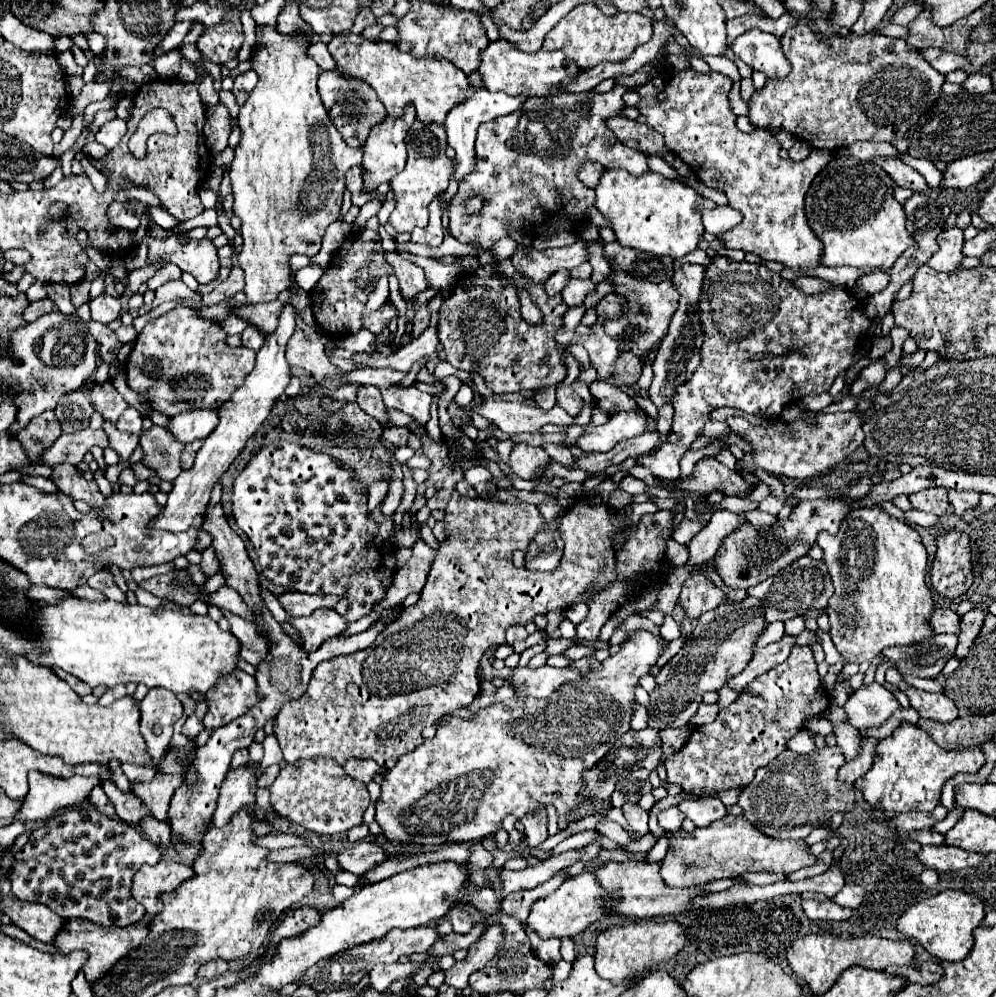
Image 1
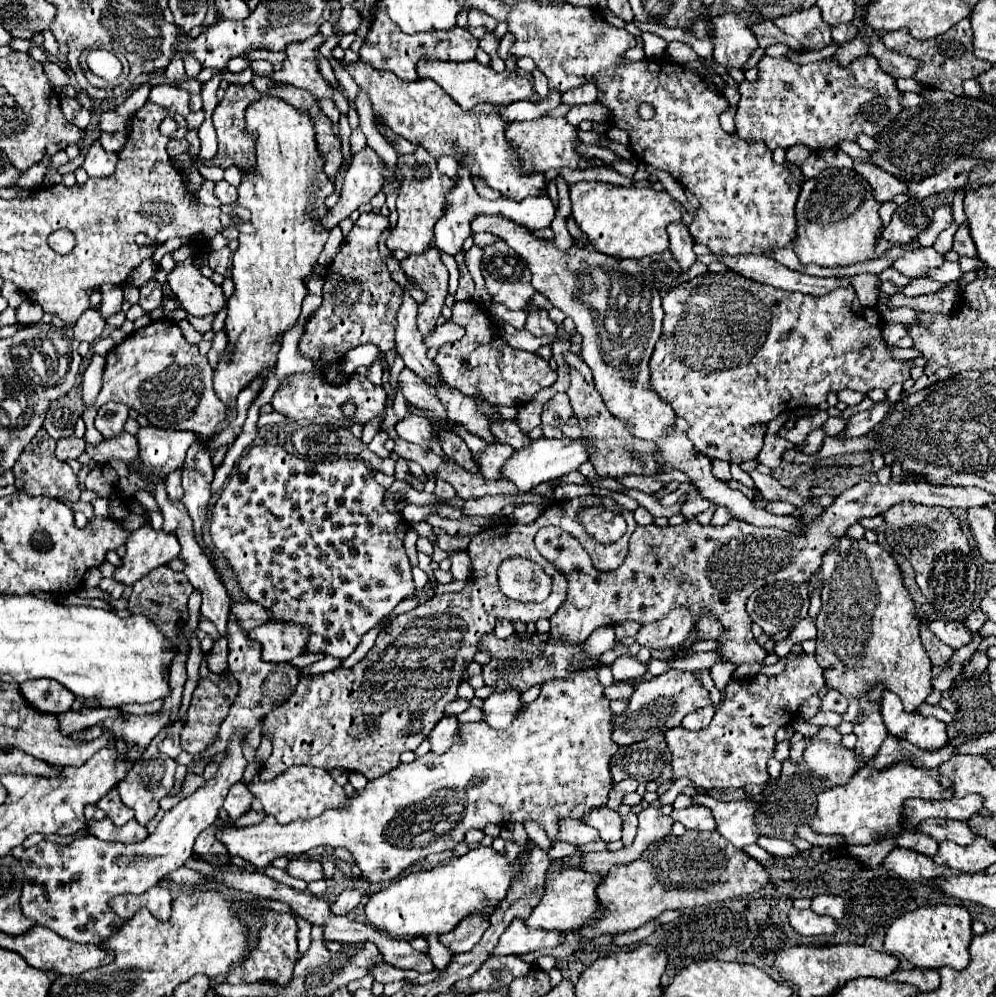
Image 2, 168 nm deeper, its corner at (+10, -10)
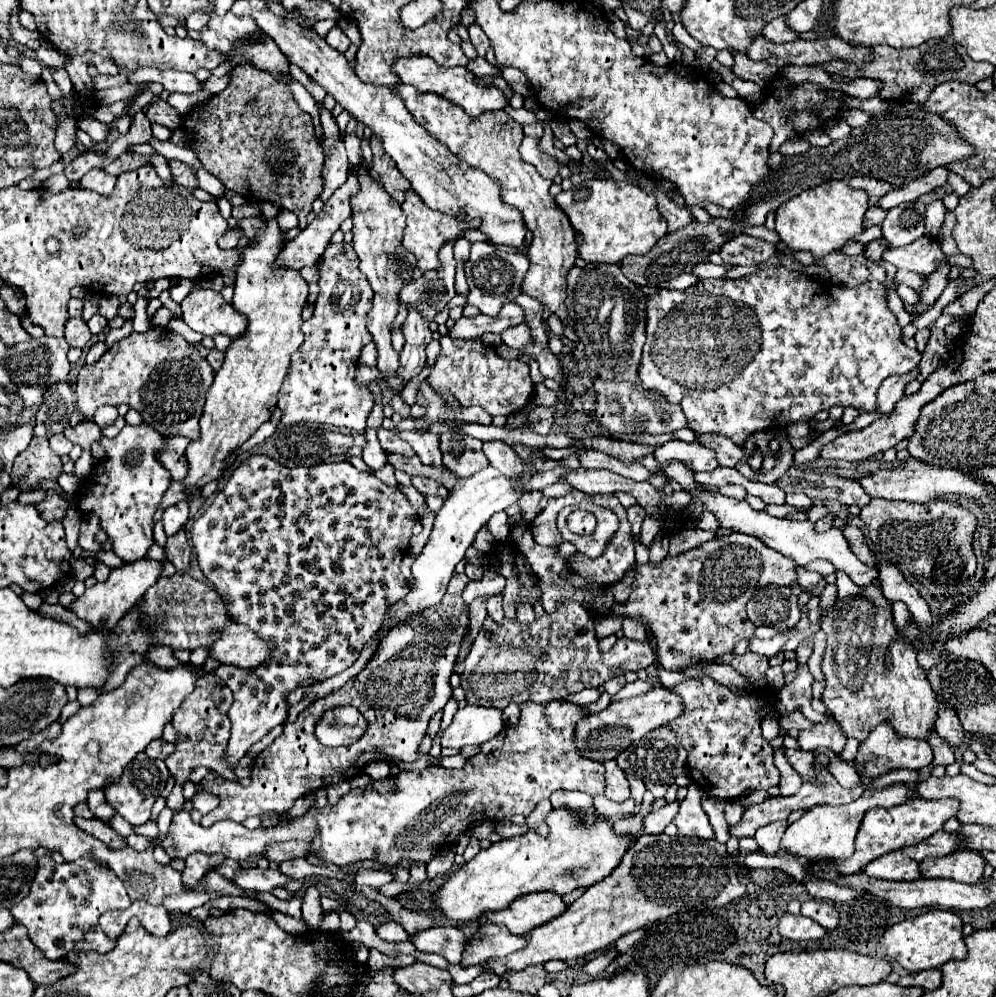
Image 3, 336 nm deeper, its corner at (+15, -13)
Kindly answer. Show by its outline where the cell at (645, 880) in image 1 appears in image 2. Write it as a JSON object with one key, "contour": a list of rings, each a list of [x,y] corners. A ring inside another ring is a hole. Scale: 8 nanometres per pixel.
{"contour":[[[584,869],[554,871],[546,875],[544,895],[540,903],[532,909],[530,917],[524,919],[524,923],[530,929],[548,929],[548,931],[570,931],[570,929],[576,931],[582,925],[590,925],[590,921],[594,923],[602,913],[602,907],[598,905],[596,897],[596,887],[598,887],[596,873],[588,873]]]}

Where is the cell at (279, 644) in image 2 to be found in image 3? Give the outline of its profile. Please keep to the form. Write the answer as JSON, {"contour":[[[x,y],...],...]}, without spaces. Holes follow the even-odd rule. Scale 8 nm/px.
{"contour":[[[229,624],[225,636],[211,646],[211,656],[215,660],[237,668],[255,668],[269,660],[271,652],[271,644],[245,624]]]}

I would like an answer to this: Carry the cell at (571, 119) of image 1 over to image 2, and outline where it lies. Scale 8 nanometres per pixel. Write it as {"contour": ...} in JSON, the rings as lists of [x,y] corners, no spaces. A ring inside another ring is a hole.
{"contour":[[[538,117],[538,121],[512,121],[506,129],[506,137],[512,147],[518,149],[522,167],[528,171],[548,171],[548,169],[560,169],[560,167],[578,167],[580,155],[576,153],[578,135],[574,133],[574,127],[564,119],[552,119],[552,117]]]}

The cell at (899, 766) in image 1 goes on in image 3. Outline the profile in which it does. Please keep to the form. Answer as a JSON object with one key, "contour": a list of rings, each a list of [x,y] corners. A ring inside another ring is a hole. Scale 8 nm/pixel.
{"contour":[[[891,784],[885,786],[881,790],[875,788],[867,788],[857,800],[853,800],[851,804],[845,806],[829,806],[829,804],[819,804],[811,810],[807,810],[797,822],[793,822],[781,840],[781,846],[795,854],[795,856],[803,856],[807,860],[821,860],[821,858],[829,858],[829,860],[843,860],[853,856],[855,852],[855,838],[861,826],[861,820],[865,816],[865,812],[873,806],[897,806],[903,804],[909,798],[917,796],[917,788],[909,788],[907,784]]]}

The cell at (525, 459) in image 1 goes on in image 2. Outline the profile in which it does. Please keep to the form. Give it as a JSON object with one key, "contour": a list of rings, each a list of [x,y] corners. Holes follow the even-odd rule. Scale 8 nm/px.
{"contour":[[[488,445],[486,451],[482,451],[482,455],[478,459],[474,459],[480,475],[484,479],[498,479],[500,477],[500,469],[506,463],[506,459],[512,455],[512,447],[510,445]]]}

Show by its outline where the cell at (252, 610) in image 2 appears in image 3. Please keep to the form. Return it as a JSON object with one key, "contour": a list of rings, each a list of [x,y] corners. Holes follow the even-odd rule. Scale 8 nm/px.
{"contour":[[[177,572],[169,578],[157,580],[157,584],[149,588],[149,592],[145,592],[141,606],[145,608],[145,616],[149,616],[149,622],[157,624],[155,636],[159,644],[171,648],[195,650],[199,646],[211,646],[223,636],[227,624],[233,622],[221,596],[211,586],[197,582],[185,572]]]}

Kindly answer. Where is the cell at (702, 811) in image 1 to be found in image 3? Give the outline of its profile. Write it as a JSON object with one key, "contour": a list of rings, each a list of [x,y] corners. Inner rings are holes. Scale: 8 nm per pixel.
{"contour":[[[689,784],[687,798],[679,804],[679,812],[673,818],[673,824],[679,828],[679,836],[697,836],[697,838],[715,838],[709,816],[701,808],[701,788]]]}

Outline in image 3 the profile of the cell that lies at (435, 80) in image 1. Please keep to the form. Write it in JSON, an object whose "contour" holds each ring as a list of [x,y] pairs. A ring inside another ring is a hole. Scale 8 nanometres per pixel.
{"contour":[[[397,84],[393,92],[405,100],[405,106],[409,108],[409,112],[413,112],[415,120],[431,134],[435,134],[451,150],[451,154],[455,154],[461,162],[469,164],[471,168],[479,168],[485,174],[493,176],[493,182],[501,190],[501,200],[505,204],[515,206],[523,214],[527,228],[533,232],[533,240],[529,246],[531,266],[523,280],[521,292],[541,300],[541,304],[549,308],[553,314],[557,314],[563,324],[569,324],[573,328],[573,322],[569,320],[565,308],[565,276],[569,268],[575,264],[577,246],[573,242],[573,230],[565,212],[549,196],[549,186],[553,182],[545,180],[535,170],[535,166],[527,164],[519,154],[523,126],[515,122],[505,110],[489,110],[479,114],[477,118],[469,118],[461,108],[457,108],[457,104],[451,104],[449,100],[435,96],[433,92],[421,94],[409,84]]]}

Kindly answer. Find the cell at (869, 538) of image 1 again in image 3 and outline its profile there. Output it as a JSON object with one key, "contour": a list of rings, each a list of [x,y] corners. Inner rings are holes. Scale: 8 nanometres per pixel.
{"contour":[[[837,572],[835,586],[837,586],[837,600],[831,606],[831,610],[823,612],[821,616],[821,630],[827,636],[827,648],[821,662],[823,674],[827,678],[827,686],[823,690],[823,702],[829,714],[835,718],[835,722],[847,736],[857,738],[859,742],[867,740],[869,732],[885,720],[893,724],[899,736],[927,738],[929,728],[937,718],[939,704],[933,696],[931,684],[927,682],[925,670],[921,670],[917,662],[917,648],[913,648],[909,640],[897,636],[899,632],[893,622],[891,602],[883,596],[881,582],[873,580],[869,586],[859,586],[853,584],[853,580],[845,572]]]}

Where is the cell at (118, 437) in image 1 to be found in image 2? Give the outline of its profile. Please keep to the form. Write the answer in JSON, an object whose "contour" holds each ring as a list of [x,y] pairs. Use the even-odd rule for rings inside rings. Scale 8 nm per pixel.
{"contour":[[[158,319],[148,327],[136,329],[106,355],[102,389],[96,401],[90,407],[84,407],[82,413],[86,423],[85,441],[95,445],[104,439],[94,426],[94,420],[98,409],[108,401],[138,409],[154,427],[192,431],[198,437],[210,437],[226,417],[226,405],[212,389],[212,373],[208,359],[198,353],[196,345],[190,345],[182,337],[182,331],[174,321]]]}

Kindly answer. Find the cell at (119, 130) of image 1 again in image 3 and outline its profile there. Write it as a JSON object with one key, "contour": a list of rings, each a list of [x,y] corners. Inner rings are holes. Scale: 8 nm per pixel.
{"contour":[[[93,168],[91,172],[87,172],[83,178],[81,178],[81,188],[87,188],[87,190],[93,190],[97,194],[111,194],[113,192],[113,186],[115,186],[115,176],[109,176],[103,168]]]}

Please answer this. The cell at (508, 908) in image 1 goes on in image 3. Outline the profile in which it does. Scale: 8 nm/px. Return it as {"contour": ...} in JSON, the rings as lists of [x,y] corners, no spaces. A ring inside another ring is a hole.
{"contour":[[[677,802],[675,804],[667,804],[657,812],[651,812],[643,818],[643,832],[645,834],[659,834],[665,830],[665,826],[673,820],[673,816],[677,814]]]}

